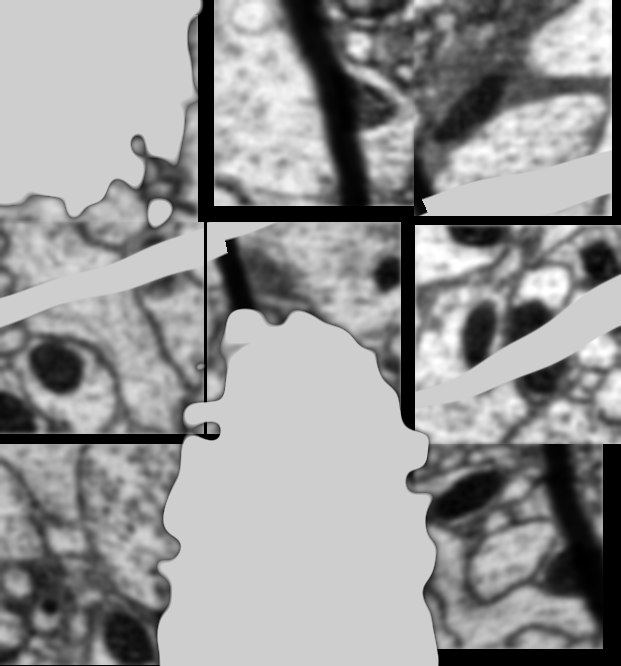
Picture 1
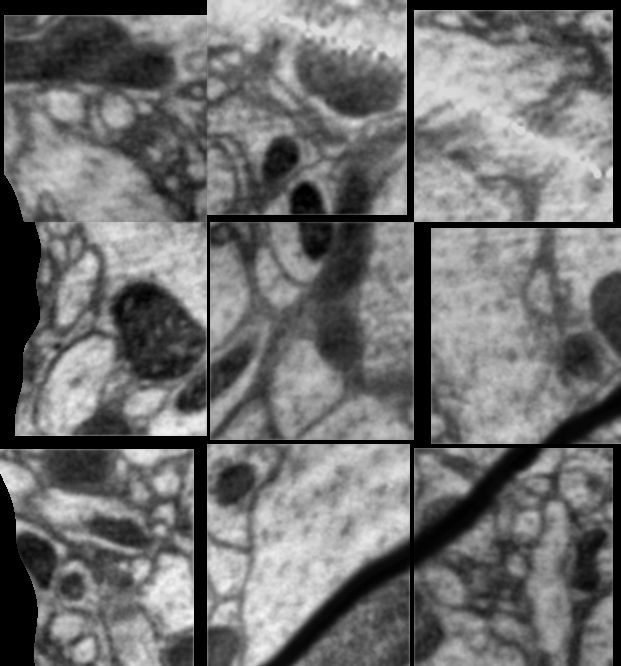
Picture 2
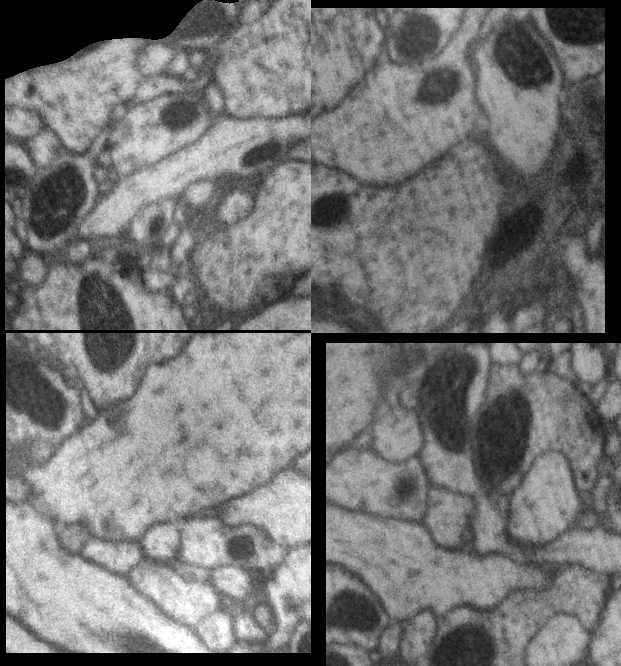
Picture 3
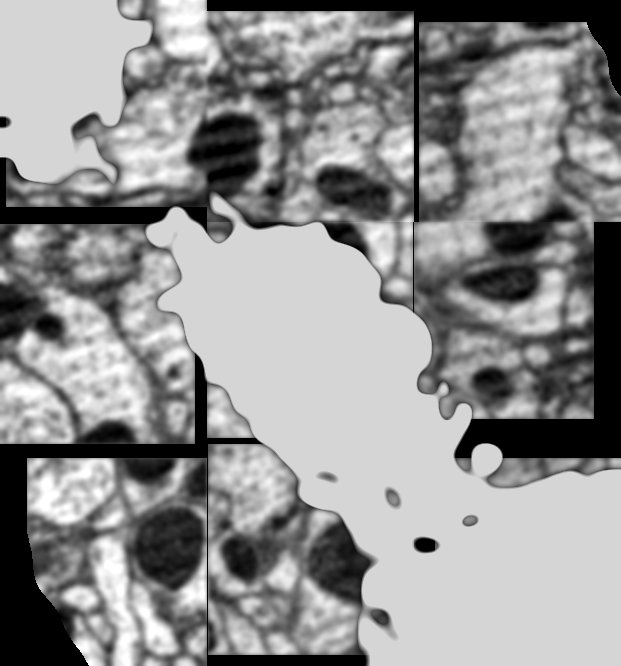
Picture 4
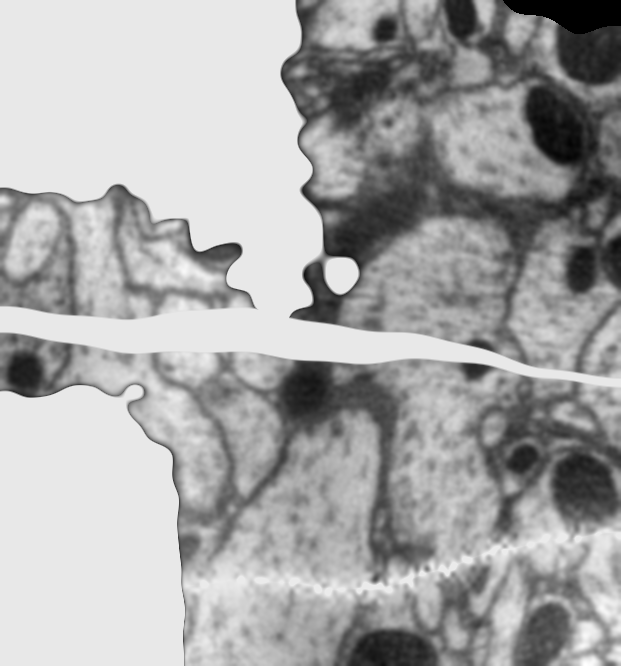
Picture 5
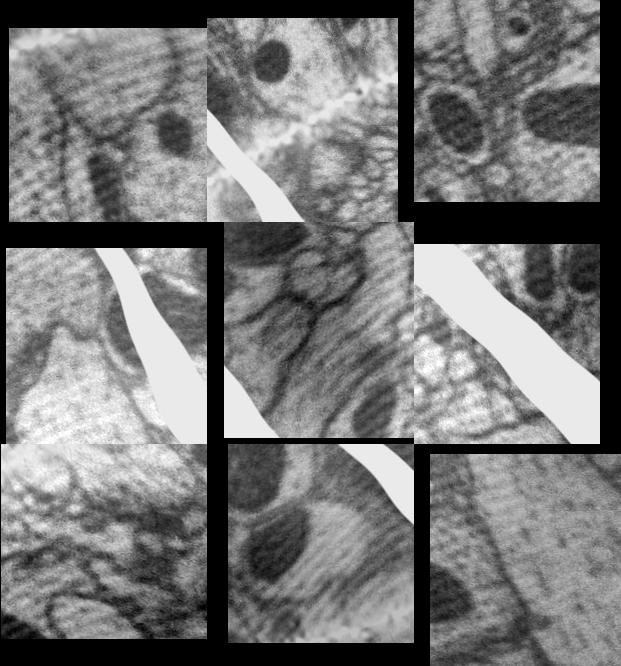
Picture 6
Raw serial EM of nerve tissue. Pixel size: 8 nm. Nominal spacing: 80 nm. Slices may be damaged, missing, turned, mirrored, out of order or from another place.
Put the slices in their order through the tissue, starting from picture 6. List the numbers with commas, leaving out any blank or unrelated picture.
6, 3, 1, 5, 4, 2

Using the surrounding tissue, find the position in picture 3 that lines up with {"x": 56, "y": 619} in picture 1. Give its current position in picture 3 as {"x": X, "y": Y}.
{"x": 206, "y": 180}

